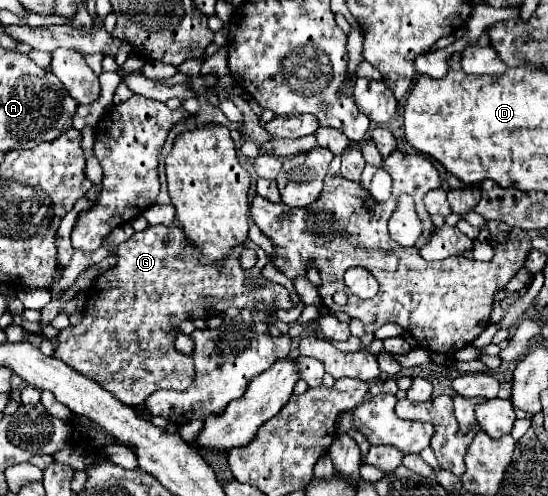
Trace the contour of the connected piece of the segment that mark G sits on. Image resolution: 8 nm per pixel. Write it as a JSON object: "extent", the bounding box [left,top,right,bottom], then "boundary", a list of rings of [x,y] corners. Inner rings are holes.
{"extent":[55,225,291,405],"boundary":[[[149,225],[145,231],[135,233],[129,241],[119,245],[117,255],[119,263],[115,269],[105,271],[99,275],[91,291],[87,295],[83,321],[79,325],[69,325],[63,329],[57,339],[59,345],[55,347],[55,357],[69,363],[79,373],[95,379],[101,383],[107,391],[111,391],[119,401],[125,405],[143,405],[143,401],[159,389],[177,389],[185,391],[193,383],[193,359],[189,355],[183,355],[175,349],[175,337],[177,327],[183,321],[195,321],[195,319],[211,319],[215,315],[221,315],[229,307],[257,307],[261,303],[263,307],[277,307],[277,309],[291,309],[291,299],[285,287],[277,283],[265,283],[259,289],[247,289],[249,275],[261,275],[261,267],[269,261],[265,251],[257,247],[255,243],[247,243],[249,249],[255,249],[257,253],[257,265],[247,271],[241,267],[239,257],[241,253],[237,247],[231,251],[229,259],[221,263],[221,267],[205,267],[197,259],[197,251],[185,241],[185,235],[179,227],[165,227],[165,225]]]}

